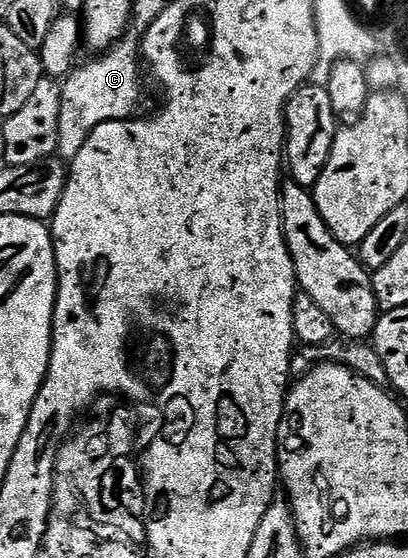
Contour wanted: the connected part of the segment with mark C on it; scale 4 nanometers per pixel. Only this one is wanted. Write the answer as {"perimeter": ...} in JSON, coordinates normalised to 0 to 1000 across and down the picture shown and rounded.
{"perimeter":[[[311,59],[279,84],[228,106],[208,118],[191,116],[152,149],[140,272],[164,287],[184,283],[238,226],[267,217],[319,213],[333,203],[328,197],[346,172],[346,72],[333,59]]]}

